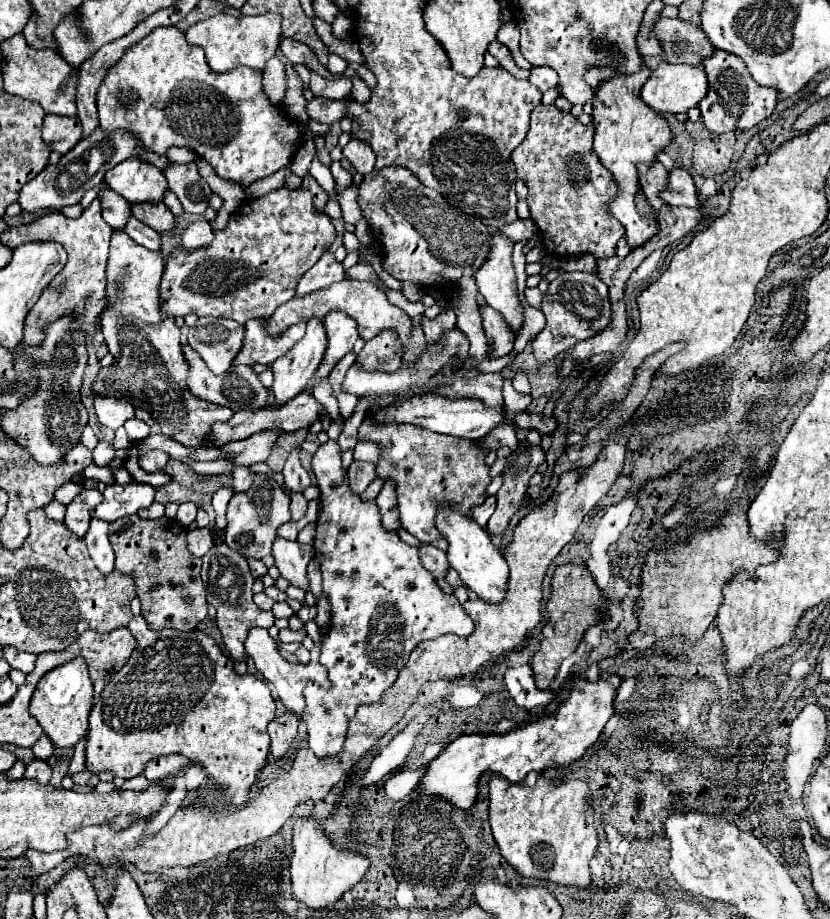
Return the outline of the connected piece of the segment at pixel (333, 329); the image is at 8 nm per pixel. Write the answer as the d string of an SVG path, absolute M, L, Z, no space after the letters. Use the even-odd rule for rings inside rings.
M343 310L329 312L325 316L325 328L327 328L327 336L329 336L329 346L327 346L325 358L323 358L315 378L307 384L307 390L313 388L313 382L317 378L327 378L331 368L335 366L335 362L339 362L339 358L343 358L349 350L353 350L353 344L359 338L357 322L353 322L353 318L349 314L345 314Z

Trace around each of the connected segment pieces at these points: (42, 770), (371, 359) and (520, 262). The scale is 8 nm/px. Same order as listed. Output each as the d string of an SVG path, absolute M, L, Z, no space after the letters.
M33 760L27 764L27 770L23 774L25 778L37 778L41 784L47 784L51 778L51 766L45 760Z
M381 330L373 340L367 340L357 356L365 370L397 370L401 366L403 344L395 330Z
M527 240L520 241L519 243L516 243L513 249L512 254L512 262L513 262L513 268L515 270L516 275L516 281L517 281L517 290L519 293L519 300L523 302L525 305L529 305L526 301L526 298L524 296L524 291L526 289L526 280L527 280L527 274L525 272L526 267L526 259L525 255L523 254L523 247L527 244Z

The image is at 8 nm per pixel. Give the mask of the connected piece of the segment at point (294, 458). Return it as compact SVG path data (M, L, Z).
M297 446L295 450L291 450L291 454L287 456L285 466L283 466L285 488L291 490L291 492L303 492L311 484L309 474L305 472L305 468L299 462L299 452L301 452L301 446Z

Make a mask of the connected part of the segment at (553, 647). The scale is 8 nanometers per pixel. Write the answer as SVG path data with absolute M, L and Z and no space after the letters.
M561 564L555 568L553 580L551 580L551 598L545 604L547 610L547 624L543 626L543 640L539 646L539 652L533 656L531 660L531 668L533 668L533 678L535 678L535 686L539 690L547 690L549 684L555 678L557 668L561 666L561 662L575 652L575 648L579 646L585 630L593 624L601 624L607 620L607 600L603 598L603 594L599 592L595 580L591 574L587 574L583 570L583 566L575 566L575 564Z

